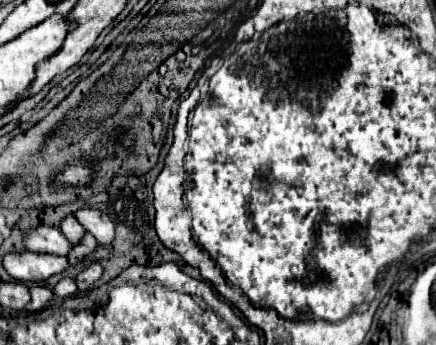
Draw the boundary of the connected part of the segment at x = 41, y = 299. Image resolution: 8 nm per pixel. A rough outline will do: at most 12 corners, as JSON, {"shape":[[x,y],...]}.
{"shape":[[30,287],[28,311],[40,311],[52,291],[46,287]]}

